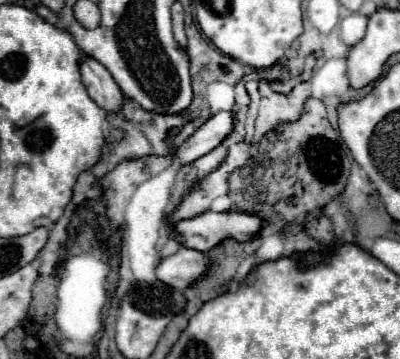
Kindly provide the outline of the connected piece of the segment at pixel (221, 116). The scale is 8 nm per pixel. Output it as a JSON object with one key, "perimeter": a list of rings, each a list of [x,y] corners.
{"perimeter":[[[220,111],[212,115],[180,149],[178,149],[178,161],[180,165],[192,163],[194,159],[210,153],[216,149],[234,127],[234,111]]]}

